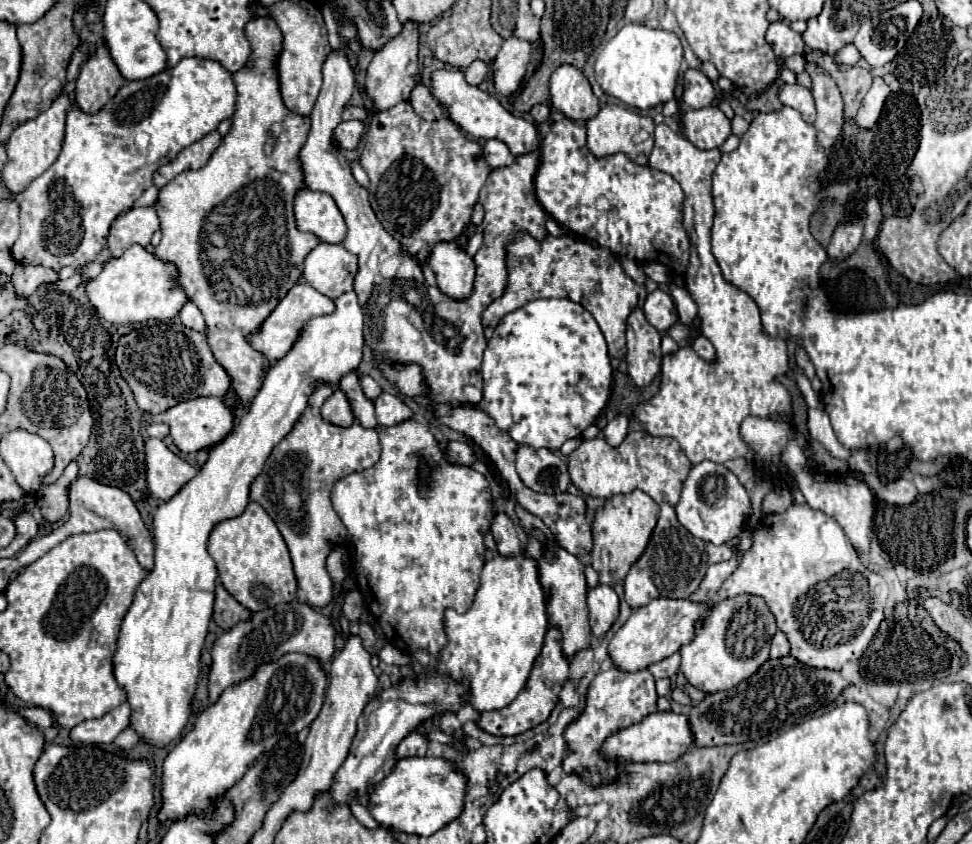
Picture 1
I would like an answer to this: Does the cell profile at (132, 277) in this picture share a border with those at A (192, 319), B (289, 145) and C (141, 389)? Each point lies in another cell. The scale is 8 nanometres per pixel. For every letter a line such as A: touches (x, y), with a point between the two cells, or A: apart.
A: touches (181, 309)
B: touches (177, 273)
C: touches (156, 321)

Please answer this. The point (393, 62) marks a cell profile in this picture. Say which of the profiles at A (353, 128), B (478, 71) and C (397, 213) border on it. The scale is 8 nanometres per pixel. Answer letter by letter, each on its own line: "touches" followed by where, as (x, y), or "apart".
A: apart
B: apart
C: touches (391, 107)

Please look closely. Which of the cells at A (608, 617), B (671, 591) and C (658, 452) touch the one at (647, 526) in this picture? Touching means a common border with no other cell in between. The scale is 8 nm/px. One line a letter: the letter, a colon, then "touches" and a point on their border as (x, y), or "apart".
A: touches (606, 583)
B: touches (646, 544)
C: touches (632, 491)

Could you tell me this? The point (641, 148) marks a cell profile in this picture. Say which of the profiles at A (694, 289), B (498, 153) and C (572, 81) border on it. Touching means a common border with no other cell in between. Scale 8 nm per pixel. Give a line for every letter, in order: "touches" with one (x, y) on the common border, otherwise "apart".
A: touches (652, 146)
B: apart
C: touches (593, 117)

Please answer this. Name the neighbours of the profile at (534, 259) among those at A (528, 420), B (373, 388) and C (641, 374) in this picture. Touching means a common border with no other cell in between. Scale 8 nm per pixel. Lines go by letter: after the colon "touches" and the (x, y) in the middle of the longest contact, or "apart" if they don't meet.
A: touches (572, 301)
B: apart
C: touches (626, 328)

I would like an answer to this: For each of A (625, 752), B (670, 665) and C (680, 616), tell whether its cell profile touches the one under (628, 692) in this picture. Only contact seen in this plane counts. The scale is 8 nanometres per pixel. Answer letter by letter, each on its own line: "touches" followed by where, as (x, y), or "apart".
A: touches (619, 731)
B: touches (651, 674)
C: touches (627, 671)

